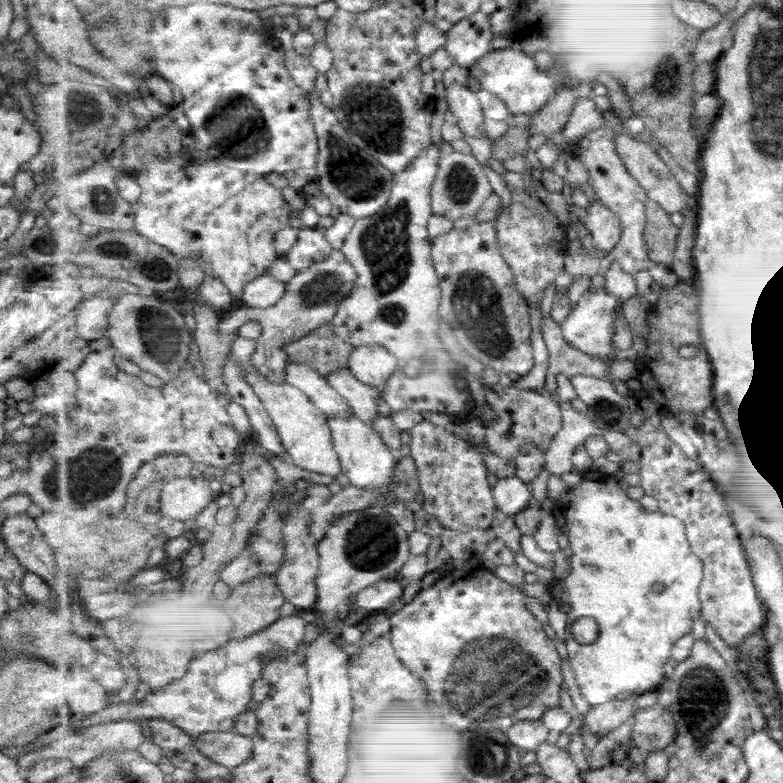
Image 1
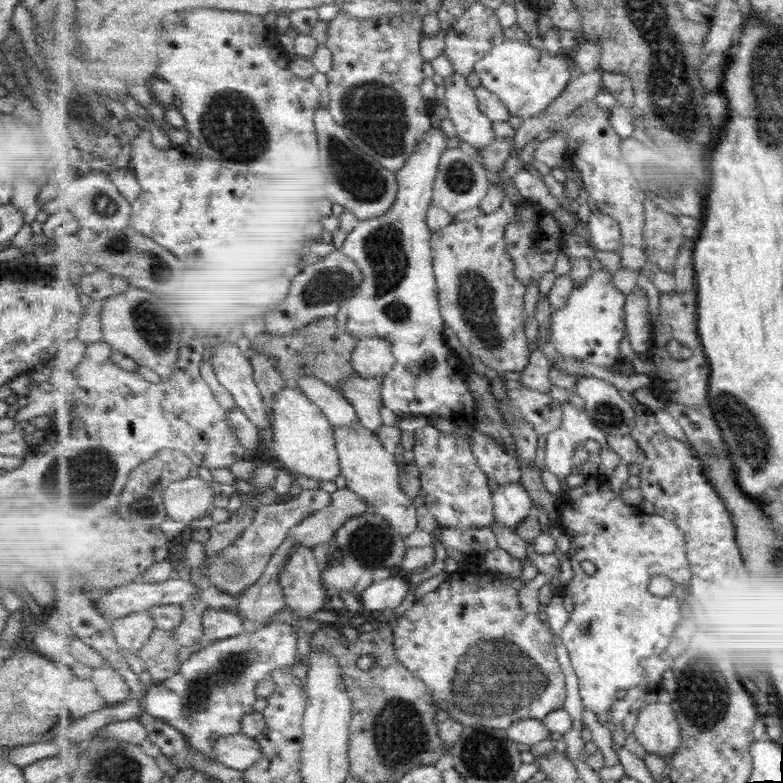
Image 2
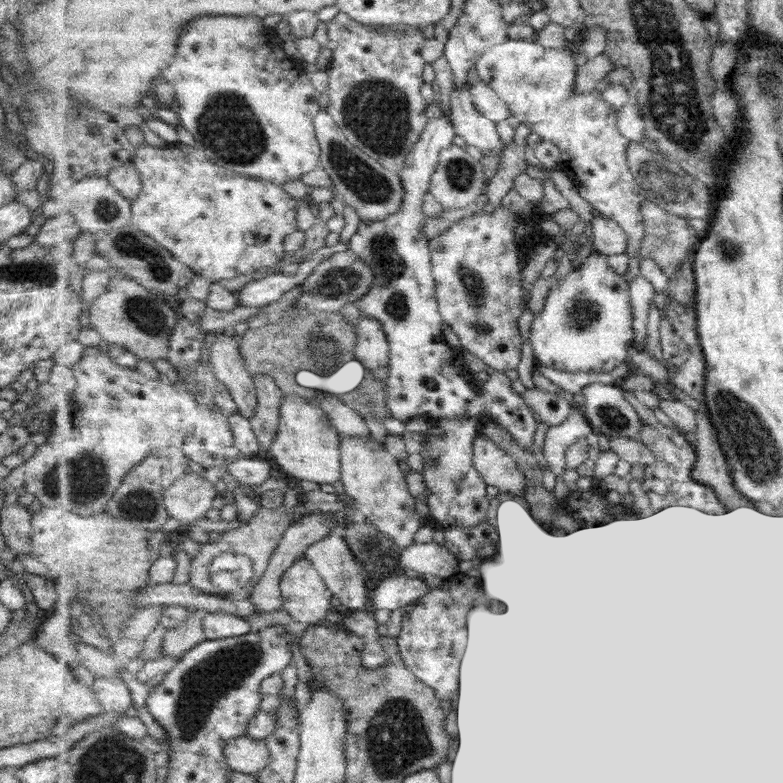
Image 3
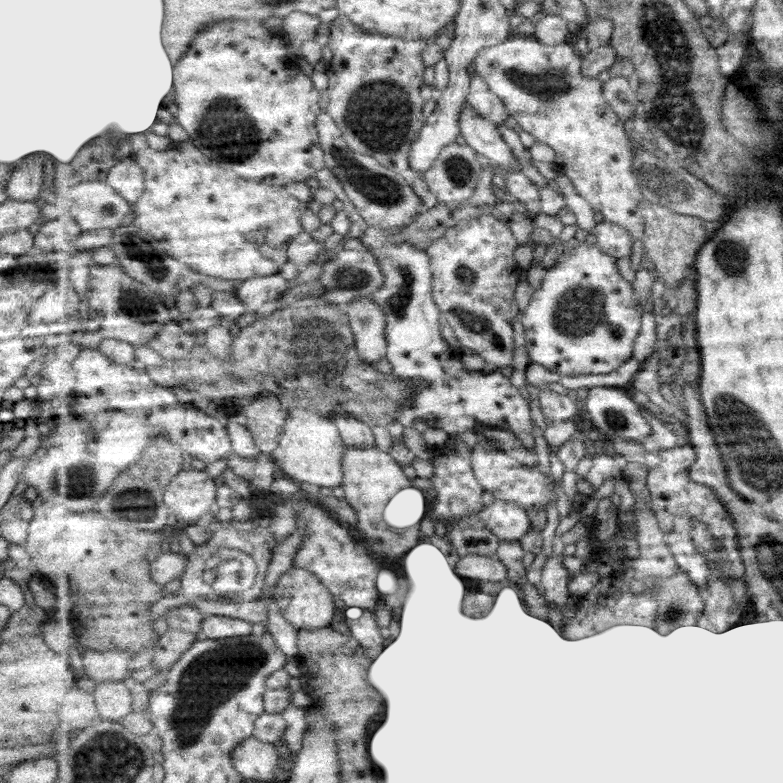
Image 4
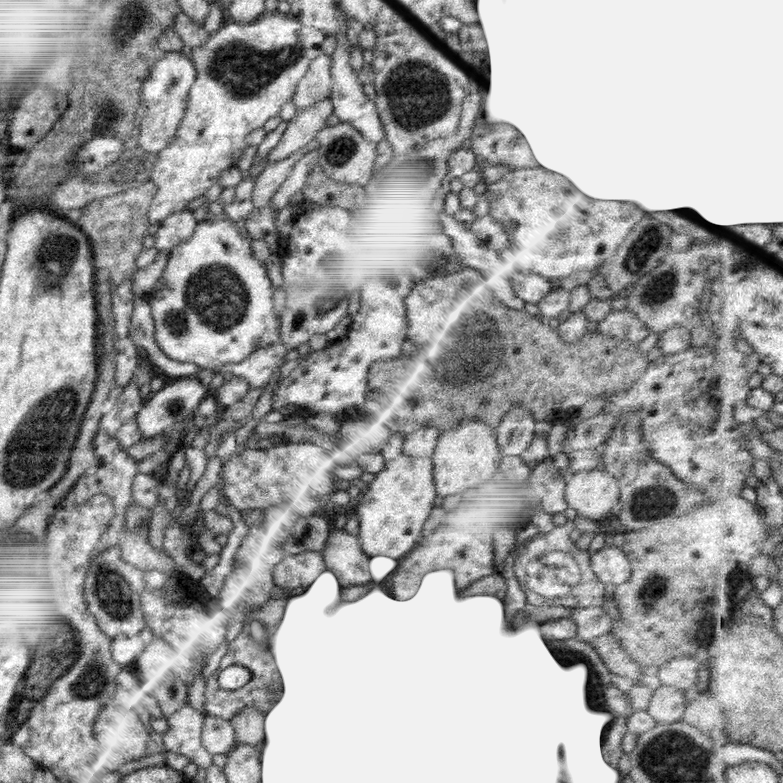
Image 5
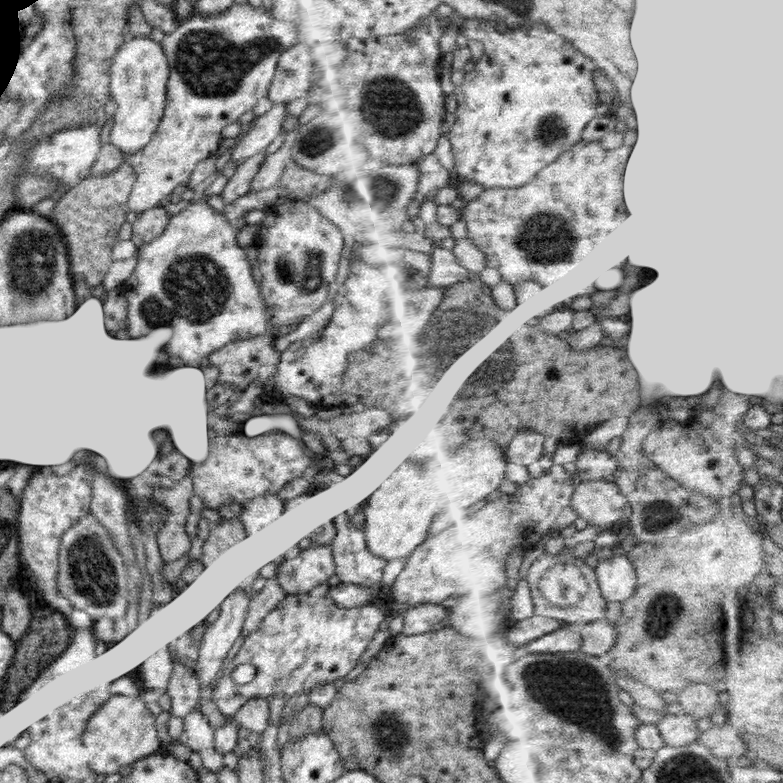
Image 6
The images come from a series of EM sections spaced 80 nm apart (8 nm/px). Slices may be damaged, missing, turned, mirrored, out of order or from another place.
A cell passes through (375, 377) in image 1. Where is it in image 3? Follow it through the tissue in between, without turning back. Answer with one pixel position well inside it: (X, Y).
(373, 346)

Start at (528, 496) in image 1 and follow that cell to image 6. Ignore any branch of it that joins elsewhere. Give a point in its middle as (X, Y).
(258, 515)

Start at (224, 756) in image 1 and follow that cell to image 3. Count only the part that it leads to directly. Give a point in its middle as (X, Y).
(247, 755)

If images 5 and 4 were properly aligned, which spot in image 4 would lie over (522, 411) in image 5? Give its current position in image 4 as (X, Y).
(258, 409)

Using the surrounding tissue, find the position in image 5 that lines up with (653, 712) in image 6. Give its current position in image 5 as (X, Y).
(640, 693)

